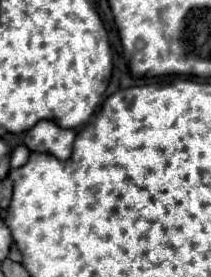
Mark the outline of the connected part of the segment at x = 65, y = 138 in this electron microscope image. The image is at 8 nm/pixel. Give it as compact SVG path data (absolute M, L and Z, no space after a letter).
M43 120L37 122L31 130L27 130L23 142L29 150L33 152L47 152L57 156L59 160L69 158L71 156L71 148L73 148L73 140L75 140L75 130L65 130L59 128L55 122L51 120Z

